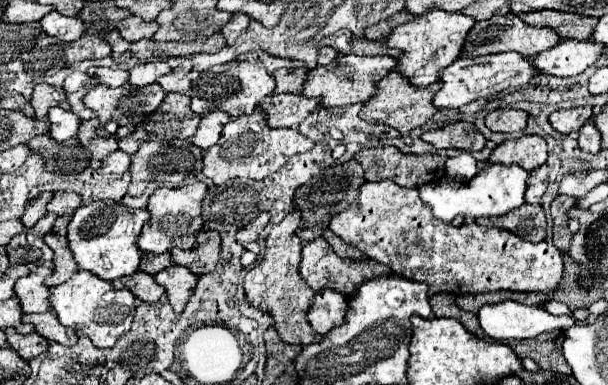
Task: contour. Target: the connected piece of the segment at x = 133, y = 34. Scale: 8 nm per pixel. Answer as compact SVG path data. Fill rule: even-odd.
M129 16L125 20L121 20L117 24L117 30L121 32L121 36L129 42L135 42L135 40L141 40L141 38L151 38L155 32L157 32L157 22L145 22L143 18L139 16Z

